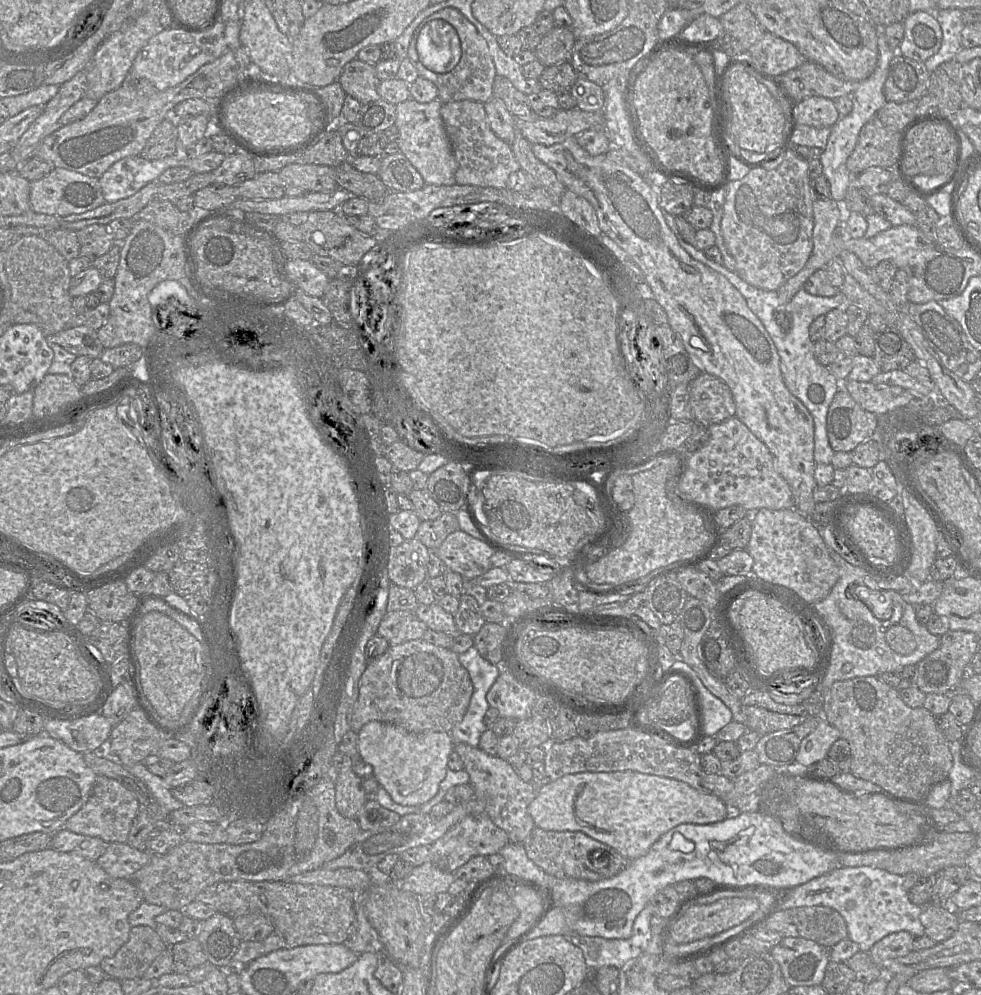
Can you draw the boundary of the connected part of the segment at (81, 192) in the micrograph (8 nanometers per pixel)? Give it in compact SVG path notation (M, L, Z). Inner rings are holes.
M53 168L45 177L30 182L30 205L36 213L58 216L81 214L105 203L98 178L65 168Z

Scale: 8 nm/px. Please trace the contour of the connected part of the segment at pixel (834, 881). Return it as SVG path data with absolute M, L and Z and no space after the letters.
M869 866L839 867L776 895L774 911L803 906L833 908L844 918L848 938L857 943L860 951L863 952L869 952L878 941L892 933L907 931L914 937L925 935L924 927L920 921L920 915L924 907L915 905L910 901L908 892L904 888L904 876L892 874L882 869Z

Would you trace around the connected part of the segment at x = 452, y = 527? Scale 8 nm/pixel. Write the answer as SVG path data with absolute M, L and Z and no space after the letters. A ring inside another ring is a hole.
M443 512L437 519L421 521L415 538L429 550L436 550L449 534L457 530L456 513Z

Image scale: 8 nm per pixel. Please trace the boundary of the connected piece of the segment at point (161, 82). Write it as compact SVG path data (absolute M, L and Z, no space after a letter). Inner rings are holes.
M220 20L211 29L203 32L188 32L177 27L175 29L163 29L151 37L138 52L130 68L129 78L131 82L145 78L158 91L174 87L204 64L214 61L228 51L237 49L241 45L240 28L240 20Z

